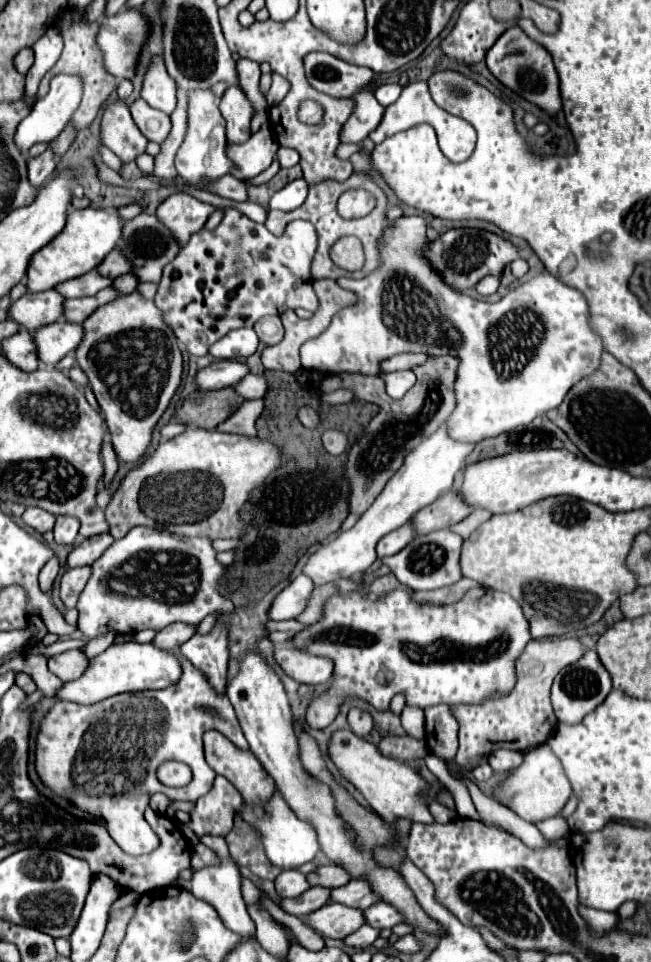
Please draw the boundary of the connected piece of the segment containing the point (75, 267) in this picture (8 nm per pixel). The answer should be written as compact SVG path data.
M74 209L66 215L64 229L42 249L32 255L32 261L28 263L28 291L48 291L56 287L56 283L62 283L66 279L84 275L98 267L102 259L116 247L122 231L122 219L112 209Z

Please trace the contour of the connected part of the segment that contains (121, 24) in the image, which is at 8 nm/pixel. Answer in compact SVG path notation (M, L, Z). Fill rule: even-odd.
M124 9L118 15L102 19L98 43L104 53L104 65L112 75L116 75L116 79L132 79L134 77L138 53L140 53L142 45L146 43L146 37L148 37L148 21L142 17L142 13L138 9Z

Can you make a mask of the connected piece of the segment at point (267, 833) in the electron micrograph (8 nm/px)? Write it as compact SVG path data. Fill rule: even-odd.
M278 791L264 805L242 805L240 815L244 821L248 821L248 825L254 831L258 831L262 835L262 843L266 847L266 855L268 855L270 863L280 869L294 869L302 863L308 863L320 851L320 847L316 843L314 827L310 823L304 823L302 819L298 819L294 815L294 811L288 807L288 803L284 803L284 799L280 797Z

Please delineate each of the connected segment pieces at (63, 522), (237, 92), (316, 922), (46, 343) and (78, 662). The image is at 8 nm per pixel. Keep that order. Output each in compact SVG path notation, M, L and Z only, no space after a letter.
M58 515L54 525L54 541L60 545L74 545L80 529L80 521L72 515Z
M238 85L226 89L220 101L220 111L228 121L226 125L228 141L244 143L250 137L250 121L254 117L254 107Z
M326 903L326 907L306 915L306 925L318 931L322 937L344 939L348 933L364 925L364 915L360 909L344 907L340 903Z
M60 317L56 323L40 327L40 331L34 331L36 355L42 365L52 367L70 351L74 351L80 345L82 337L84 337L82 325L68 323L66 319Z
M64 651L56 657L48 659L48 669L60 679L60 681L72 681L84 673L88 665L88 659L82 651Z

